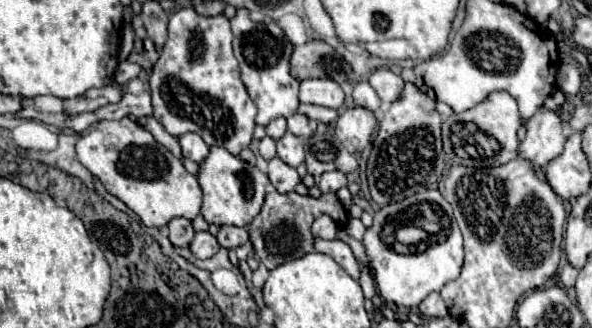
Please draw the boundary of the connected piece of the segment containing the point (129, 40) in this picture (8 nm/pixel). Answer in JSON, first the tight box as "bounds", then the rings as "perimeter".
{"bounds":[119,23,135,61],"perimeter":[[[125,23],[122,30],[121,38],[121,53],[119,53],[119,59],[125,61],[131,53],[131,49],[134,48],[135,34],[130,23]]]}

